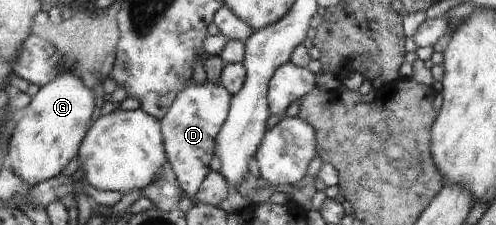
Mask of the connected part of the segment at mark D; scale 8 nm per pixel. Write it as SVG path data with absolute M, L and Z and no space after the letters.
M191 80L191 85L178 94L169 113L161 120L169 164L182 192L191 200L211 171L209 161L216 155L216 137L227 119L231 96L224 85L207 80L197 85Z

